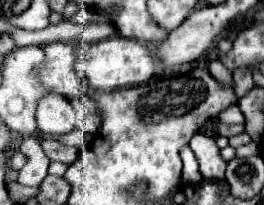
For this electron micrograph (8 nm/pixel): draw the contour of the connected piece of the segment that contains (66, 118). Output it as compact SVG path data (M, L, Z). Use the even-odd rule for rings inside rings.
M46 94L36 106L36 124L42 134L56 136L72 132L74 128L82 128L82 118L70 100L64 100L56 94Z

